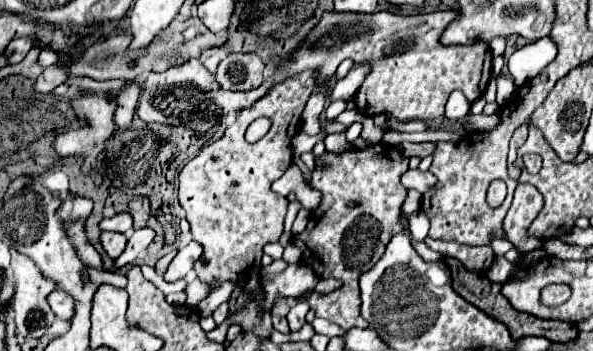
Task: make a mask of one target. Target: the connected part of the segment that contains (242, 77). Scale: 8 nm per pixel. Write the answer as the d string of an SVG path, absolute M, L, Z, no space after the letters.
M256 52L230 54L220 62L216 80L224 90L254 90L264 82L264 62Z

